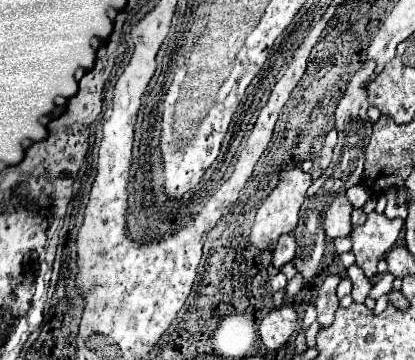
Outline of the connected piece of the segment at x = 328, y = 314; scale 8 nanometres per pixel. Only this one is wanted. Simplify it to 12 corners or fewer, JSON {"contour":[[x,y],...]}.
{"contour":[[328,276],[318,290],[316,322],[328,328],[338,310],[340,276]]}

